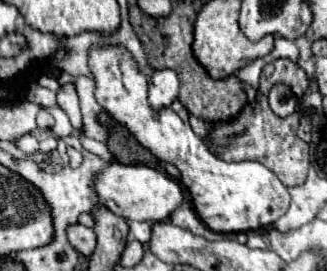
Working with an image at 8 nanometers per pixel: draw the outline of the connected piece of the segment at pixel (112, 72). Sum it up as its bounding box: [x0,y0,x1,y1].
[89,48,289,232]

